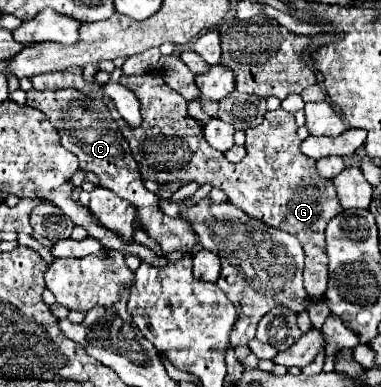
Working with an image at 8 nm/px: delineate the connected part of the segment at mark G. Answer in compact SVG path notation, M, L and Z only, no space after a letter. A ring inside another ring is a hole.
M70 67L67 71L47 73L33 77L31 83L39 91L55 91L55 89L79 89L91 99L103 99L109 105L113 119L117 121L123 137L129 141L131 153L139 165L139 171L145 179L153 179L159 183L209 183L211 187L219 187L227 193L229 203L243 209L249 217L255 217L271 227L279 227L299 239L305 251L305 289L309 297L323 297L327 289L327 255L325 255L325 235L323 229L335 213L341 213L339 199L335 197L335 187L327 179L321 179L315 173L315 161L305 157L299 151L301 139L297 137L297 123L291 113L281 107L275 111L267 111L263 123L245 131L247 155L241 163L227 163L227 159L211 149L203 139L203 129L197 119L187 113L187 101L163 81L159 73L145 73L133 77L121 77L121 85L131 89L141 101L143 123L137 129L131 129L121 115L117 113L113 101L103 97L87 85L81 77L83 67Z

